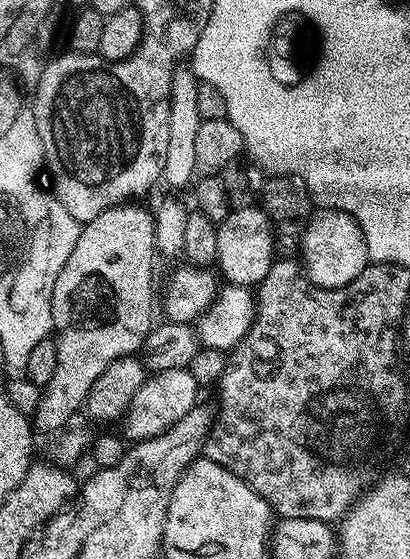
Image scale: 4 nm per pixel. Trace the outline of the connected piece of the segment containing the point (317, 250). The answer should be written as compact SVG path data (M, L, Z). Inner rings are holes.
M325 210L313 216L301 239L305 275L320 288L342 288L362 273L370 260L361 227L344 211Z

